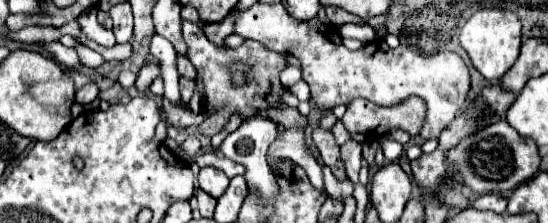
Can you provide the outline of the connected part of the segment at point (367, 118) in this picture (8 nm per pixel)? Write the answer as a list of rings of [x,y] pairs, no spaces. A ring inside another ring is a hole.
[[[410,96],[404,102],[394,104],[394,106],[376,106],[364,98],[356,98],[348,104],[348,110],[342,116],[342,122],[344,122],[346,130],[352,134],[352,140],[364,144],[364,142],[372,142],[372,140],[388,134],[394,128],[406,130],[414,138],[420,134],[420,130],[424,126],[424,116],[426,116],[426,102],[418,96]]]

